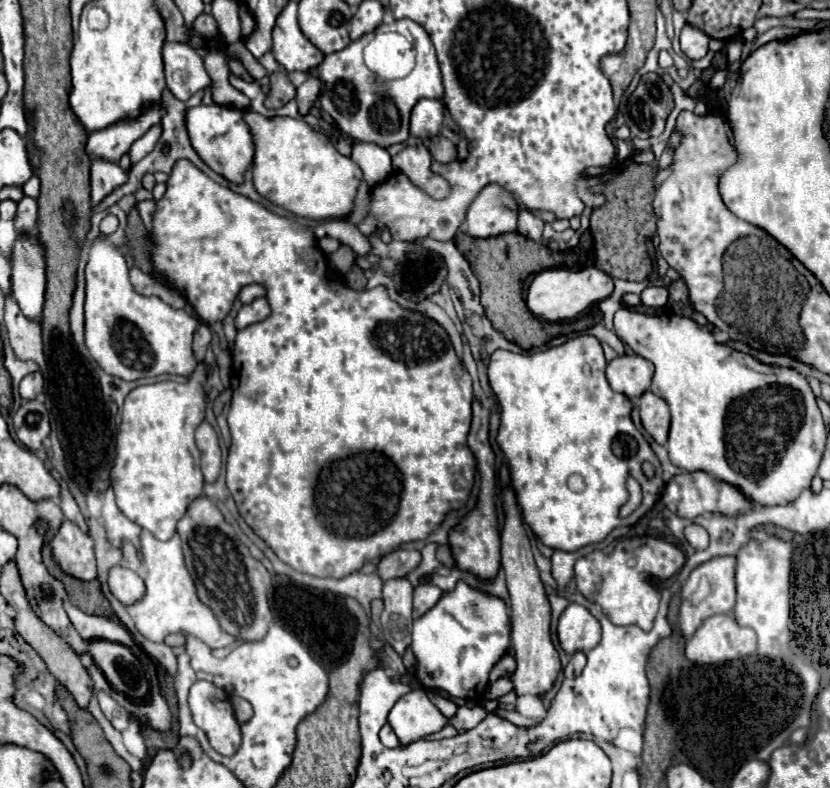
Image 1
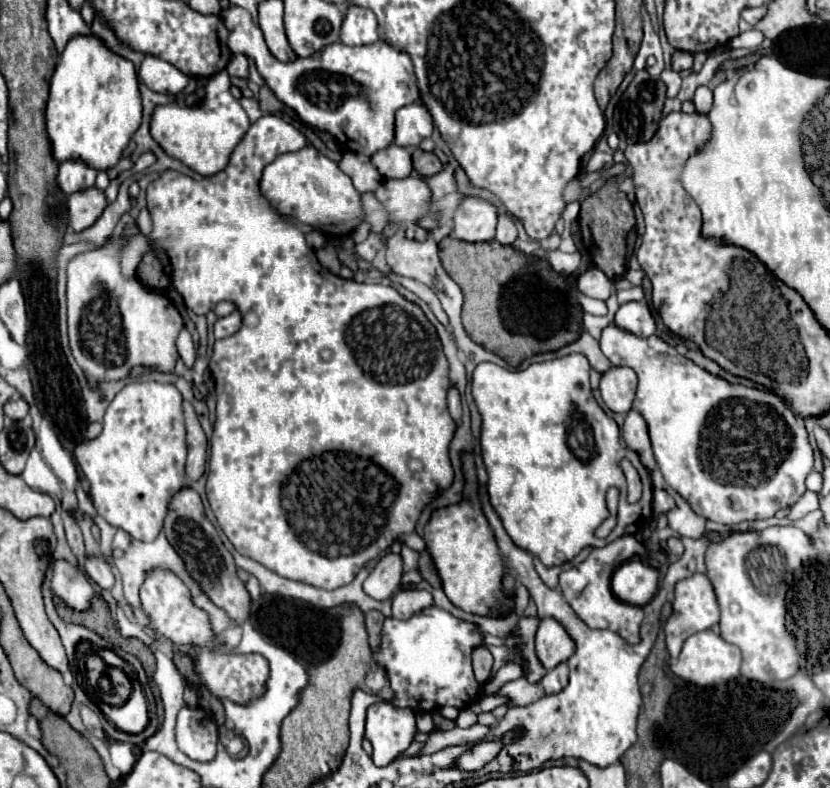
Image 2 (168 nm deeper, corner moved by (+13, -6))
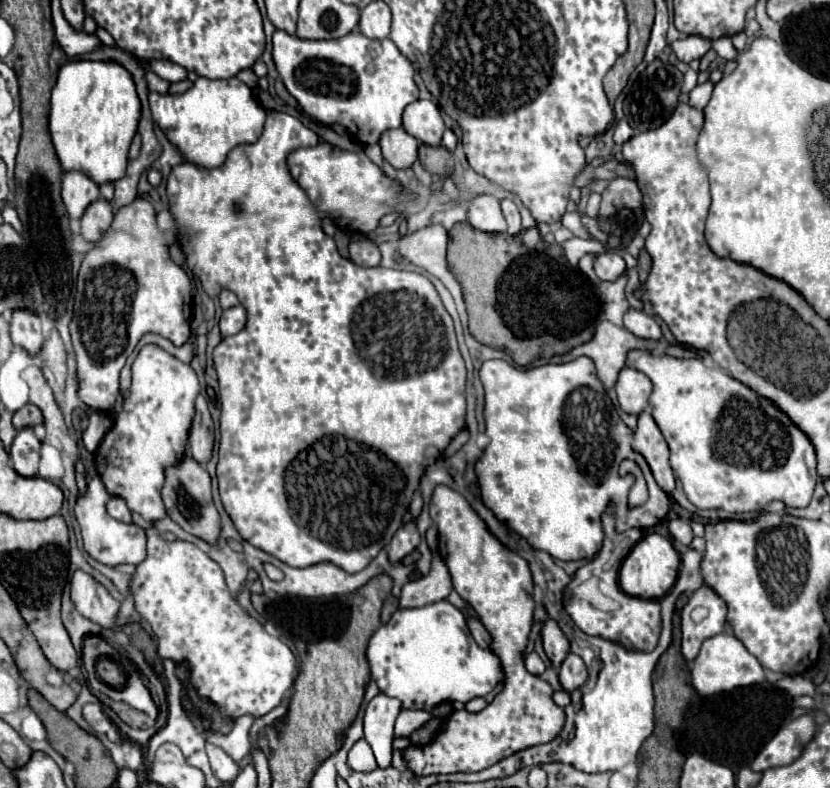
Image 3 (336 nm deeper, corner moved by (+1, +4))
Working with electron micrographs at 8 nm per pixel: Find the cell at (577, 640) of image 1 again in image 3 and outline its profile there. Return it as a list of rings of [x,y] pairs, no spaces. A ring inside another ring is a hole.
[[[547,619],[547,621],[543,623],[541,637],[543,637],[543,647],[545,647],[547,657],[551,659],[553,667],[559,669],[559,665],[563,663],[563,659],[565,659],[567,653],[569,653],[571,643],[567,641],[567,637],[563,637],[563,631],[561,631],[559,625],[555,625],[555,621],[551,621],[551,619]]]

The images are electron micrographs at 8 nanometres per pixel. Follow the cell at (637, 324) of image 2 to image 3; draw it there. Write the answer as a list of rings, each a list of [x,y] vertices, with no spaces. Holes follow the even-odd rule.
[[[629,309],[625,313],[625,327],[641,339],[661,339],[661,327],[657,325],[657,321],[639,309]]]

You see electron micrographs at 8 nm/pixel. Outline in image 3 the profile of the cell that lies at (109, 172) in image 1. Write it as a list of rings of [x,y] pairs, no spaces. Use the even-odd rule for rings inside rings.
[[[99,199],[99,201],[93,201],[83,217],[81,217],[81,235],[87,239],[87,241],[99,241],[105,231],[109,229],[113,221],[113,207],[111,207],[111,201],[107,199]]]

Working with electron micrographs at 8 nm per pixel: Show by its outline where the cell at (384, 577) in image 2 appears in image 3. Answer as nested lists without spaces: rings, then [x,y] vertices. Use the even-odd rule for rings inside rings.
[[[407,523],[403,525],[395,537],[391,539],[389,547],[387,547],[387,555],[389,555],[389,563],[391,565],[397,565],[403,557],[407,557],[411,551],[415,551],[419,545],[419,533],[417,533],[417,527],[415,523]]]

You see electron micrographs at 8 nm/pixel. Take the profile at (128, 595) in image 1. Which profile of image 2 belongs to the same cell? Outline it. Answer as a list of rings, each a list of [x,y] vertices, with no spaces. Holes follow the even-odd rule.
[[[101,555],[101,557],[87,557],[85,559],[85,573],[103,589],[111,589],[113,587],[113,571],[109,561]]]

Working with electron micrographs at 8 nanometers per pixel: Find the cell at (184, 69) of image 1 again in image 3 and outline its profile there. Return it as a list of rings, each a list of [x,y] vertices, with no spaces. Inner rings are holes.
[[[153,59],[149,63],[151,71],[155,71],[161,79],[167,79],[169,83],[177,83],[187,79],[187,69],[183,69],[181,65],[173,63],[173,61],[165,61],[165,59]]]

